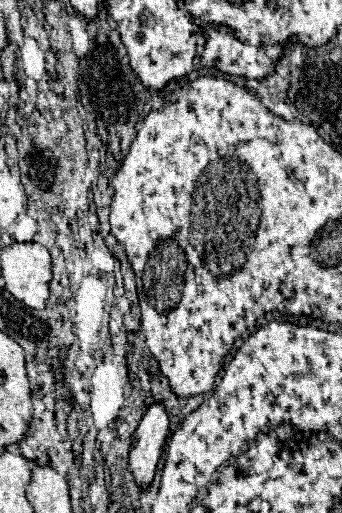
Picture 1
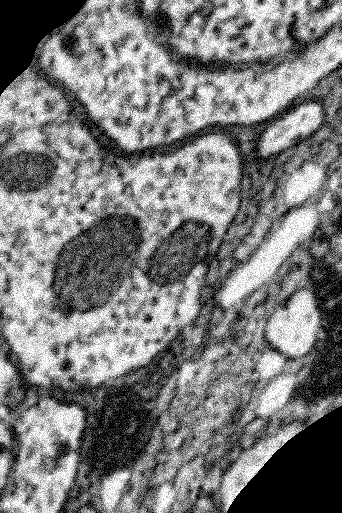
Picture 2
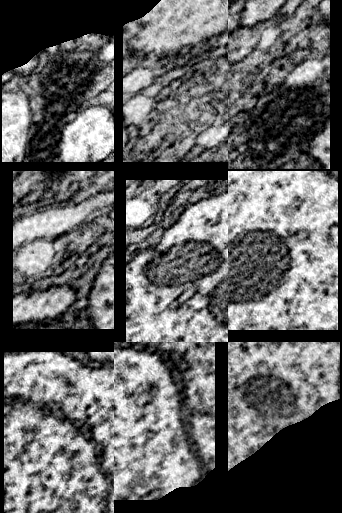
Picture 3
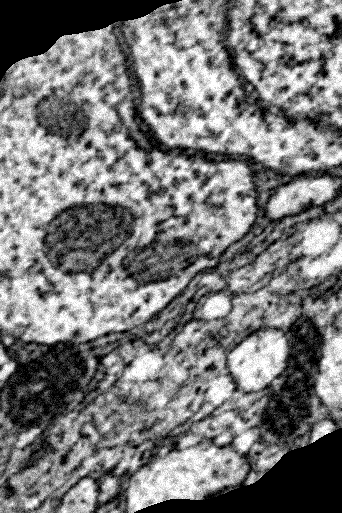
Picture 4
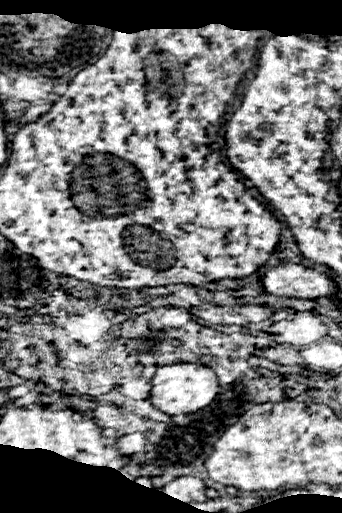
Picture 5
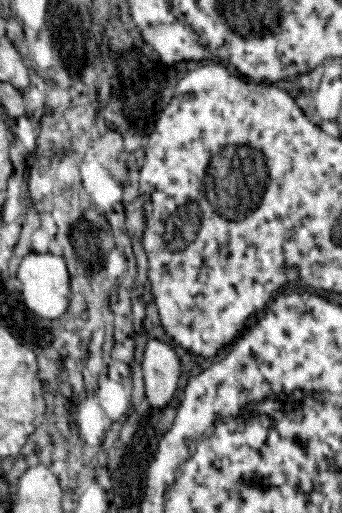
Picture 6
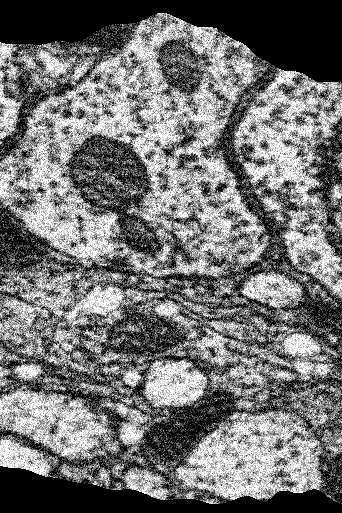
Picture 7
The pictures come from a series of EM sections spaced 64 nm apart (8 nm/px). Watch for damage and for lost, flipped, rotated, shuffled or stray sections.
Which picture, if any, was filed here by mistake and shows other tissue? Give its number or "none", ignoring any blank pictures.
none

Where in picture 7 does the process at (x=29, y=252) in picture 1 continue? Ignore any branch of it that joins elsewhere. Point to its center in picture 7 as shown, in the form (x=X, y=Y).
(x=174, y=382)

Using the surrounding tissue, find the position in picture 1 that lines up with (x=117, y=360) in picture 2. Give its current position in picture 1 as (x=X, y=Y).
(x=153, y=141)

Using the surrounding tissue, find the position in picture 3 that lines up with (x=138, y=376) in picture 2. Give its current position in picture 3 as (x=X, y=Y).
(x=238, y=159)

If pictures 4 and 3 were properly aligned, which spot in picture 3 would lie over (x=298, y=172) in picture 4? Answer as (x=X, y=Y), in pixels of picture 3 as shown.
(x=54, y=324)

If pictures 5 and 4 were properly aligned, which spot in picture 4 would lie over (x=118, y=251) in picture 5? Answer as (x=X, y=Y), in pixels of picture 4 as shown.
(x=125, y=284)

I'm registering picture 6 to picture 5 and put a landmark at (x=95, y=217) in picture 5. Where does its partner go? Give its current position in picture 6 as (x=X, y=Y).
(x=202, y=177)

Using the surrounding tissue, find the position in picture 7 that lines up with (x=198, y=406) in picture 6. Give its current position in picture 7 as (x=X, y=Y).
(x=323, y=263)

